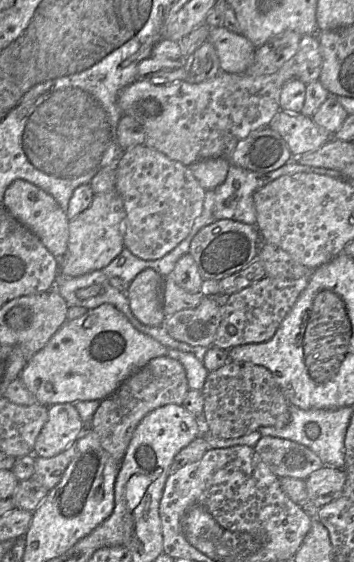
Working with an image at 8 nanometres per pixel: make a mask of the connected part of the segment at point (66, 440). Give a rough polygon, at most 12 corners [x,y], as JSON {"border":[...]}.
{"border":[[74,404],[51,405],[32,455],[55,457],[84,431]]}

